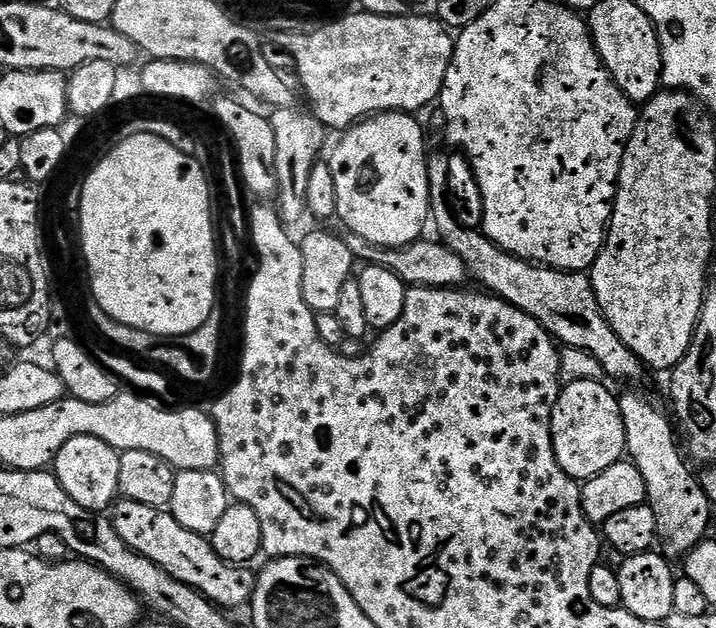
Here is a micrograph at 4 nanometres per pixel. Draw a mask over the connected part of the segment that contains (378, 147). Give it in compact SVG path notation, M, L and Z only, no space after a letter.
M381 112L353 124L343 133L340 145L327 161L334 174L334 186L338 189L336 216L345 224L348 232L374 242L379 248L401 248L413 244L425 235L424 223L430 220L430 186L428 185L428 157L424 152L424 128L415 115L406 112Z

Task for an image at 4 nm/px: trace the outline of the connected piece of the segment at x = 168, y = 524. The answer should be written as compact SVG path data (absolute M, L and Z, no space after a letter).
M120 498L111 509L110 519L114 530L118 530L118 538L122 538L122 542L126 542L130 550L142 554L142 558L150 558L150 562L166 570L170 578L202 593L221 609L240 608L243 604L245 607L251 601L256 589L257 573L251 572L251 567L231 564L218 558L211 539L194 534L194 530L186 530L182 522L172 517L171 511L142 506L142 502Z

